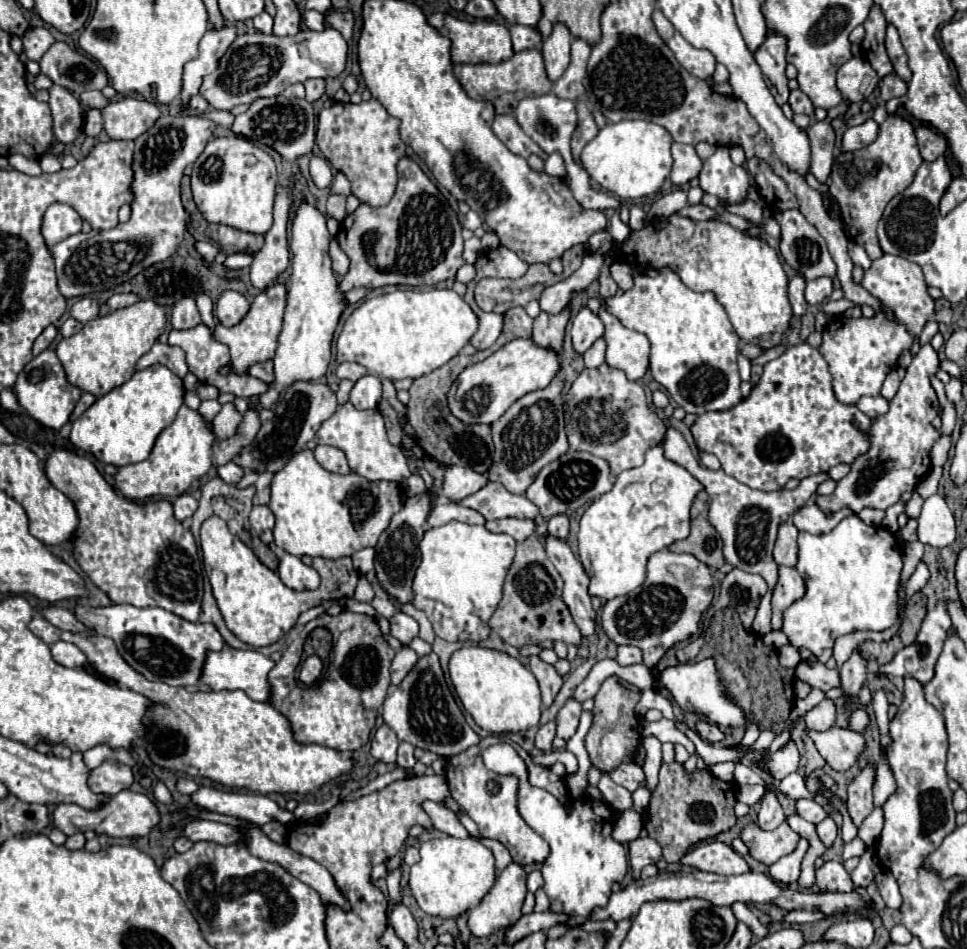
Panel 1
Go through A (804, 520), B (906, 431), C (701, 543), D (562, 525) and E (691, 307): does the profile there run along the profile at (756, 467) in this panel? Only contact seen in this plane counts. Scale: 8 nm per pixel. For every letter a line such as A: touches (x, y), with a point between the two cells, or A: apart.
A: apart
B: touches (867, 443)
C: apart
D: apart
E: touches (721, 410)

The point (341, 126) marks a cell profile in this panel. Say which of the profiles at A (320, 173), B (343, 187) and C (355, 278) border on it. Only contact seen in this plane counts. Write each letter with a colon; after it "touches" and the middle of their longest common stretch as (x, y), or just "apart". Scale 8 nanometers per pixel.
A: touches (328, 163)
B: touches (347, 178)
C: touches (394, 192)

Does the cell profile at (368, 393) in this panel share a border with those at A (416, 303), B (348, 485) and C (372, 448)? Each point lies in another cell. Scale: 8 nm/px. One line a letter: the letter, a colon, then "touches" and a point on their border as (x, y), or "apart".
A: touches (377, 376)
B: apart
C: touches (361, 409)

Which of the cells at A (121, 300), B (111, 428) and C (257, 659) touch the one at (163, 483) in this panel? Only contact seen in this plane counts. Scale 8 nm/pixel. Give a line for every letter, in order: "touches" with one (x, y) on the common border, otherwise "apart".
A: apart
B: touches (155, 441)
C: apart

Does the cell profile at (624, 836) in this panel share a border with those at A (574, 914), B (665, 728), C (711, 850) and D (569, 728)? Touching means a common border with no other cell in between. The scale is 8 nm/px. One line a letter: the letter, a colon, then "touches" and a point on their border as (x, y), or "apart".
A: touches (613, 837)
B: apart
C: apart
D: apart

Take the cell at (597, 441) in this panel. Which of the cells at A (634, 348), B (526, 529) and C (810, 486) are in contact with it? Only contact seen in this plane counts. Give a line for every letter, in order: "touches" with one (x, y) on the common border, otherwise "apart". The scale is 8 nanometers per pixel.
A: touches (622, 371)
B: apart
C: touches (664, 435)

